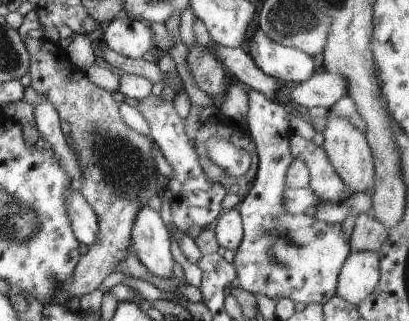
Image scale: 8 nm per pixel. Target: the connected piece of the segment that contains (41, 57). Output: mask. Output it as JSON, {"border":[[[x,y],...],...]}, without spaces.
{"border":[[[24,38],[24,45],[30,56],[29,75],[31,75],[31,87],[43,97],[47,97],[57,111],[61,121],[67,121],[71,126],[69,134],[70,146],[77,155],[79,167],[81,167],[81,188],[80,193],[85,197],[88,205],[91,205],[99,223],[99,235],[95,243],[89,246],[89,251],[82,255],[75,267],[73,279],[63,283],[59,291],[53,293],[53,299],[67,302],[73,297],[81,298],[98,289],[102,281],[111,273],[115,272],[115,267],[129,255],[131,246],[131,235],[133,235],[133,225],[139,209],[148,206],[149,200],[155,196],[165,193],[168,184],[165,176],[157,174],[158,167],[155,157],[152,154],[152,143],[149,137],[141,135],[137,131],[127,127],[121,119],[118,104],[109,92],[97,87],[85,77],[83,70],[75,67],[69,61],[66,49],[59,44],[41,39]]]}

